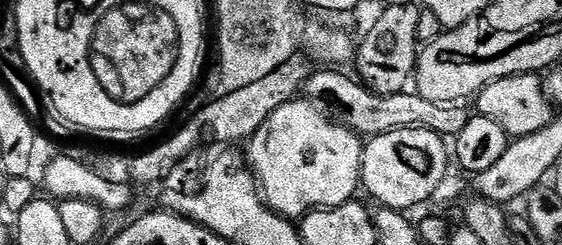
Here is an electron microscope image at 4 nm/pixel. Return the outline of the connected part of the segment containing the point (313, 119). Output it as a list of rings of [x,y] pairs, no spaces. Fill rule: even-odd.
[[[295,98],[278,106],[268,121],[247,141],[246,159],[268,207],[280,216],[300,218],[318,208],[337,208],[349,203],[362,184],[360,171],[365,141],[349,128],[337,124],[327,112],[307,98]]]

